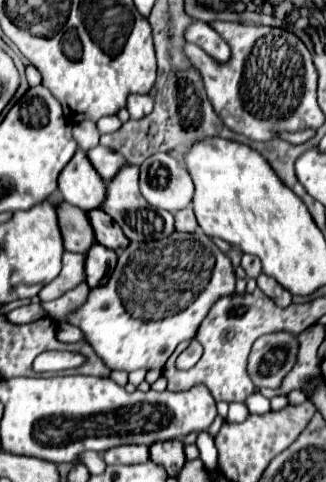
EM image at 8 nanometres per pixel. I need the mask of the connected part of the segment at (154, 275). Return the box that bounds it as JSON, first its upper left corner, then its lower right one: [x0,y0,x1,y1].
[64,232,236,370]

